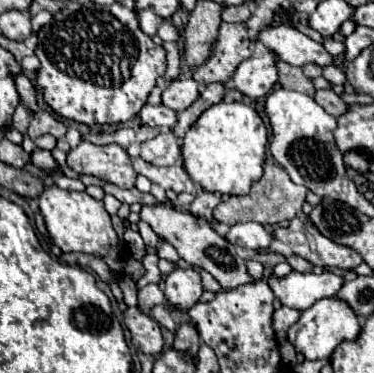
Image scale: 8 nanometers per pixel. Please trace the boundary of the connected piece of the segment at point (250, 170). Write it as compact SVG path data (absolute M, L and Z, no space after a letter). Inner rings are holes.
M215 103L201 113L201 117L191 125L191 129L183 137L183 167L191 175L193 183L201 185L205 191L221 193L221 195L247 195L251 185L263 175L265 161L265 145L267 145L267 127L263 125L259 113L245 103Z

